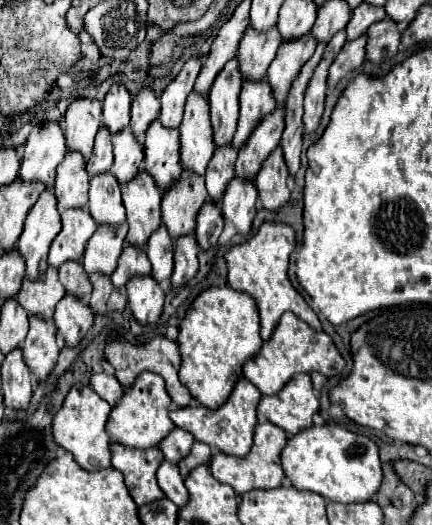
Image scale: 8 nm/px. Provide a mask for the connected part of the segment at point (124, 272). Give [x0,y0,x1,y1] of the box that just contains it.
[111,245,151,289]

